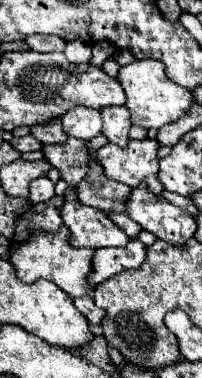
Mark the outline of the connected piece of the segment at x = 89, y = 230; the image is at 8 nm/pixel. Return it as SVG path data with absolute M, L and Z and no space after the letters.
M75 189L65 191L65 207L63 207L63 223L67 225L71 237L69 245L73 247L123 247L131 239L121 231L115 223L111 223L105 213L95 207L85 207L77 203Z

